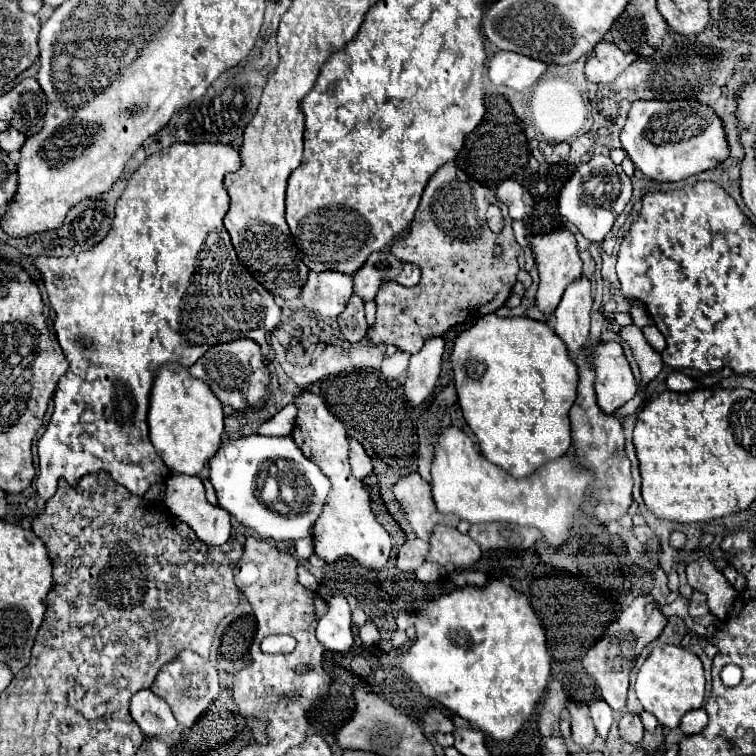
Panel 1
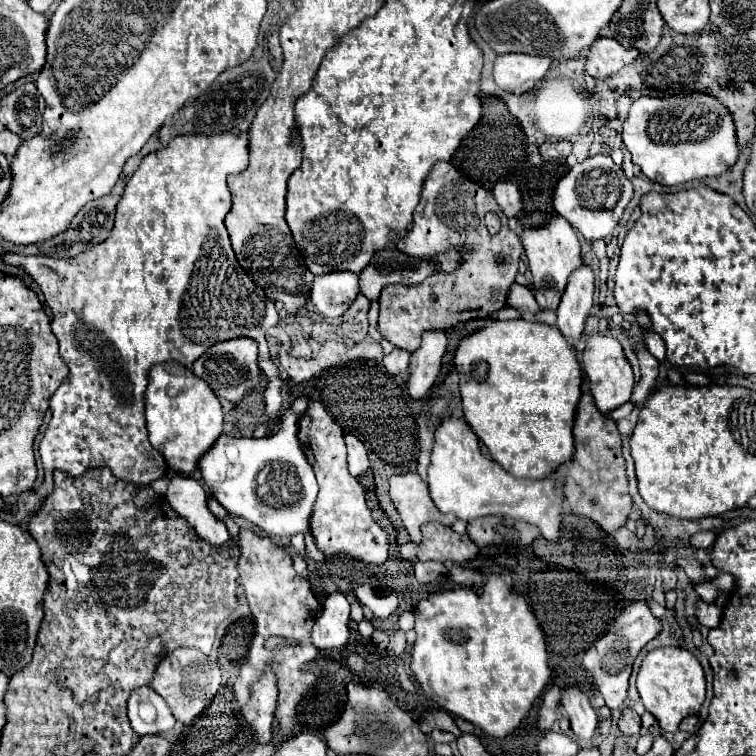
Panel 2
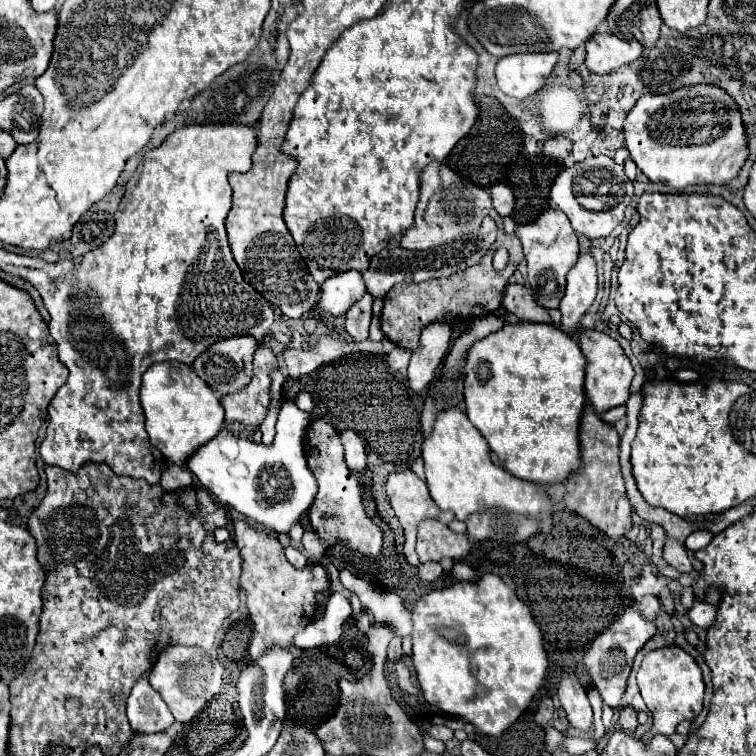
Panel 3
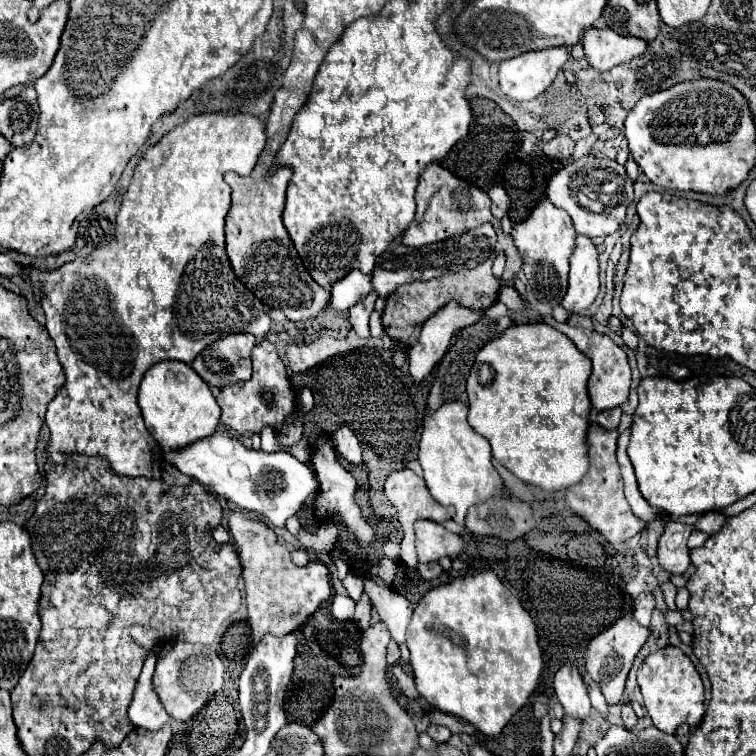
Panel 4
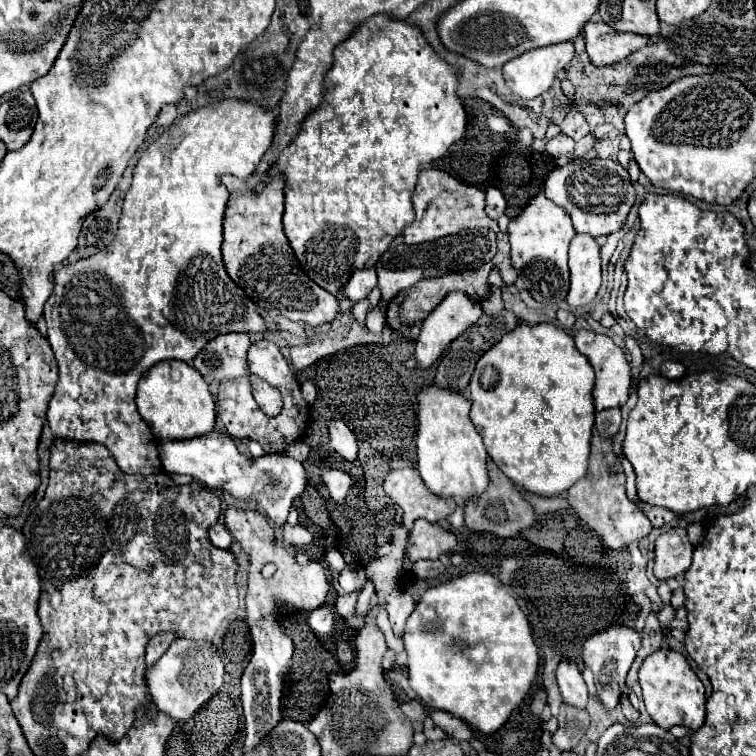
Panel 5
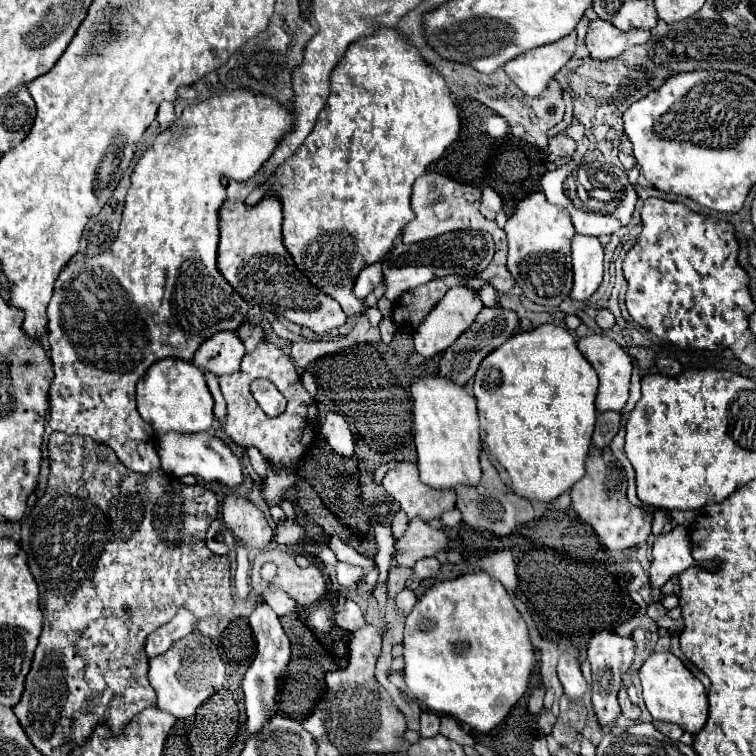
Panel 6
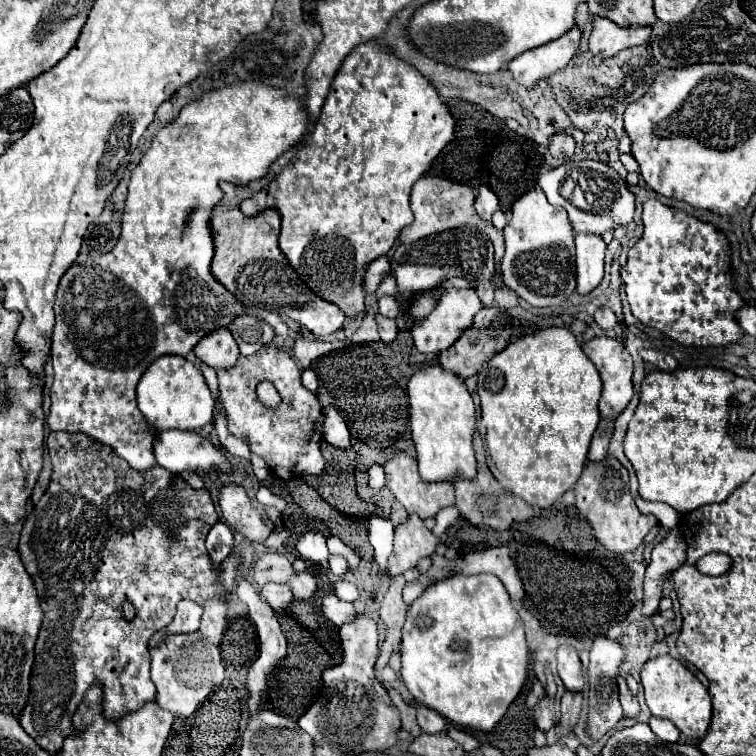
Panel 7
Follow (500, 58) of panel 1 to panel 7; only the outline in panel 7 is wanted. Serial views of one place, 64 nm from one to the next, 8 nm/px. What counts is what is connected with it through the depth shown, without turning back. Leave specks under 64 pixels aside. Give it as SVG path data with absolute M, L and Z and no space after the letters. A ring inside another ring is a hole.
M574 26L572 32L566 32L558 40L552 40L544 46L538 46L534 50L516 56L516 60L508 64L508 70L512 72L514 80L518 80L518 84L532 90L540 80L562 70L572 60L580 36L582 36L580 28Z

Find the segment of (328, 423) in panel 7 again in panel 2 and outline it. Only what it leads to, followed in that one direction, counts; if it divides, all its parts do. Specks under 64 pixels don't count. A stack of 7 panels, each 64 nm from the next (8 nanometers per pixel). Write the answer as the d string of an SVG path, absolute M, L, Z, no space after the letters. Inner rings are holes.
M348 434L346 436L346 446L348 446L348 466L350 466L350 474L352 476L362 476L366 474L366 470L370 468L370 460L368 460L368 452L362 446L362 442Z

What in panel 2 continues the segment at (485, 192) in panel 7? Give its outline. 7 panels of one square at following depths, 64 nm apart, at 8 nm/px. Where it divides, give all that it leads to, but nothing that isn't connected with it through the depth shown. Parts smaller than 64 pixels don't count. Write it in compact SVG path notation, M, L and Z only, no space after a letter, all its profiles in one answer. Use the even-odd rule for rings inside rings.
M498 182L492 192L494 192L496 202L500 204L500 208L504 210L504 214L508 218L518 218L524 214L522 194L520 194L518 186L514 186L512 182Z

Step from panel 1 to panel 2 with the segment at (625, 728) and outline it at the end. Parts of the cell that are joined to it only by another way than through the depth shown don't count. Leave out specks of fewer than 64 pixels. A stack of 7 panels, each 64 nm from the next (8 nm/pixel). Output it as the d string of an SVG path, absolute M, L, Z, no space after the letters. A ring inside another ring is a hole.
M624 710L620 720L618 720L618 728L624 736L634 736L638 738L640 736L640 730L642 730L642 722L640 722L640 716L634 712L634 710Z

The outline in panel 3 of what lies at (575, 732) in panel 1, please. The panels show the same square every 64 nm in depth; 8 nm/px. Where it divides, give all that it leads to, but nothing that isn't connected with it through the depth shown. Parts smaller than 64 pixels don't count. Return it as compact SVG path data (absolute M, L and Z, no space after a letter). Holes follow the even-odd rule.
M566 672L558 682L558 700L566 710L570 726L588 734L592 728L592 708L586 690L580 686L578 678Z

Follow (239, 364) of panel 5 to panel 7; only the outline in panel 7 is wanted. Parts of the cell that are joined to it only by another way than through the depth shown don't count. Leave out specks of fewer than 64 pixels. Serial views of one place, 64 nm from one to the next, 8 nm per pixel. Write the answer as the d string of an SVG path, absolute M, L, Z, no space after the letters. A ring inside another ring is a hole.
M220 328L210 336L204 336L204 340L196 344L194 356L198 362L214 370L224 370L224 368L234 368L236 360L240 358L240 350L236 340L232 338L232 332L228 328Z

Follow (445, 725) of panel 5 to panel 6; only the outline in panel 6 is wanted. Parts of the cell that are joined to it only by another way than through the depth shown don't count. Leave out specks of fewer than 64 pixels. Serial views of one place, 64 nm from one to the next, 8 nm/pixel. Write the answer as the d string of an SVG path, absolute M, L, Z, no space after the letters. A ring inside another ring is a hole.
M446 714L440 716L440 734L444 734L444 736L450 738L450 740L460 742L462 746L474 746L474 738L462 728L460 722L458 722L456 718L452 718L452 716L446 716Z

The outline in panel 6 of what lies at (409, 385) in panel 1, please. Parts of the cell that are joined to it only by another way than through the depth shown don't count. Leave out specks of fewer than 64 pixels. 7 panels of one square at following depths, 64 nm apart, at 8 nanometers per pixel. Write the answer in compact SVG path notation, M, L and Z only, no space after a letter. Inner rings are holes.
M450 288L446 292L446 296L440 300L440 304L436 304L436 308L432 308L432 312L424 318L424 322L420 324L420 330L416 330L416 334L414 334L416 352L422 358L432 358L440 350L446 350L476 320L480 310L482 310L482 302L474 290Z

